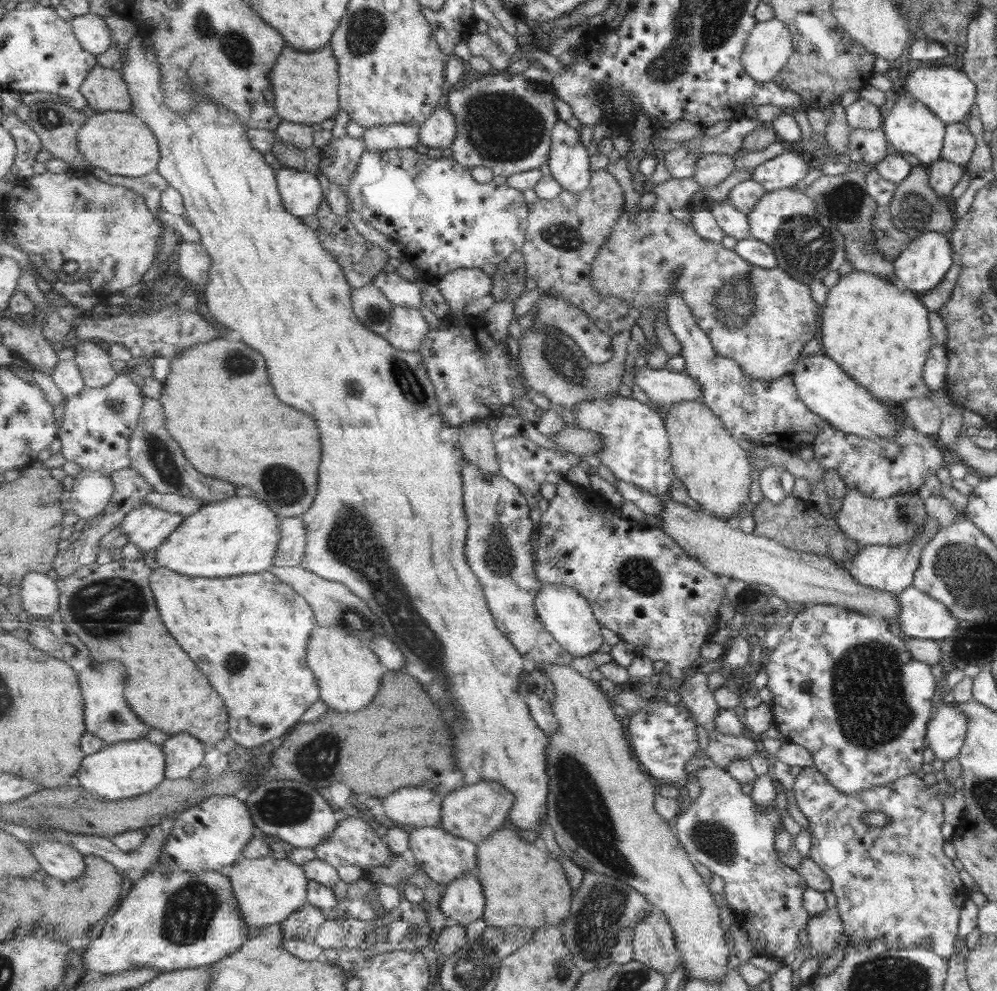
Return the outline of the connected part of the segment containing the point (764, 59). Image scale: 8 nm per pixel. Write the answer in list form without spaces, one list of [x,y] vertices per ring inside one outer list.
[[[775,18],[757,21],[740,56],[747,76],[767,82],[783,68],[794,49],[789,29]]]

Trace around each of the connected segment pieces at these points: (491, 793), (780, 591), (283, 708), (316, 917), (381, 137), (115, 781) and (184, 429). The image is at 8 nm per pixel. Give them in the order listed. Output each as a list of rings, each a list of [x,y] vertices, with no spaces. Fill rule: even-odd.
[[[481,781],[462,786],[444,797],[442,828],[453,836],[478,844],[488,839],[497,829],[508,825],[508,816],[515,802],[515,794],[500,782]]]
[[[673,501],[664,502],[662,528],[688,553],[709,570],[723,578],[739,580],[749,585],[761,586],[784,603],[845,605],[861,615],[880,619],[899,616],[897,595],[861,587],[846,571],[844,564],[836,564],[828,556],[813,552],[797,552],[753,533],[743,533],[735,524],[706,516],[703,511]]]
[[[159,567],[153,570],[150,576],[150,584],[153,584],[153,592],[157,596],[157,606],[161,608],[161,618],[165,620],[165,626],[169,628],[169,632],[173,632],[173,636],[177,638],[177,642],[181,644],[181,648],[185,648],[185,652],[189,652],[189,656],[193,656],[195,664],[209,676],[209,682],[217,688],[217,692],[221,694],[221,698],[225,701],[228,708],[228,724],[230,738],[234,742],[245,749],[261,746],[273,738],[281,738],[293,730],[301,720],[301,716],[309,710],[309,706],[313,706],[320,699],[320,684],[313,669],[307,662],[307,648],[309,647],[309,638],[315,631],[315,626],[319,626],[315,622],[313,616],[313,608],[309,606],[309,602],[295,589],[292,585],[286,584],[275,576],[270,570],[261,572],[261,574],[246,574],[241,576],[230,576],[221,579],[205,579],[205,577],[195,577],[185,574],[179,574],[169,568]]]
[[[307,903],[281,923],[281,941],[313,942],[325,920],[327,917],[323,909]]]
[[[383,124],[367,129],[362,140],[367,151],[415,149],[421,144],[421,124]]]
[[[146,739],[108,743],[104,749],[86,755],[76,783],[107,800],[121,800],[147,794],[166,779],[166,756],[161,742]]]
[[[217,337],[207,344],[199,343],[183,349],[176,358],[170,361],[170,373],[167,374],[165,390],[161,394],[160,401],[164,404],[164,411],[166,416],[166,424],[171,433],[171,436],[181,445],[184,453],[191,461],[191,464],[205,476],[217,476],[221,480],[226,480],[237,484],[237,486],[249,486],[255,490],[255,494],[265,500],[269,504],[269,508],[273,508],[275,512],[281,517],[293,517],[305,514],[315,496],[317,496],[317,484],[319,484],[319,464],[321,464],[321,440],[319,440],[319,430],[317,430],[317,422],[299,410],[293,410],[291,406],[287,408],[277,396],[275,396],[275,388],[269,382],[269,372],[267,372],[267,364],[265,358],[253,350],[251,346],[243,344],[243,342],[231,342],[225,338]]]

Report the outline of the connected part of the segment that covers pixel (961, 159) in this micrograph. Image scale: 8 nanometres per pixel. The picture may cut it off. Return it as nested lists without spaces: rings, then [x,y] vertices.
[[[962,122],[945,125],[941,159],[963,166],[970,159],[974,148],[975,139]]]

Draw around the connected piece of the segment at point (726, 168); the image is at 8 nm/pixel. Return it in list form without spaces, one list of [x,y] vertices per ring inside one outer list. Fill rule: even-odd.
[[[705,154],[698,161],[694,178],[701,188],[718,185],[735,168],[733,156],[727,154]]]

